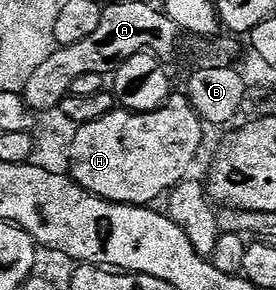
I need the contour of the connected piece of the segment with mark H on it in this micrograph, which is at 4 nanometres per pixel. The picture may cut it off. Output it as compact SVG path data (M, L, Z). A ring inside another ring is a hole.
M173 95L160 108L152 112L129 112L114 110L89 124L77 127L74 146L72 147L72 181L82 186L90 194L115 204L138 204L152 206L159 196L167 197L178 184L183 184L193 171L192 163L203 140L205 123L192 109L187 95Z

